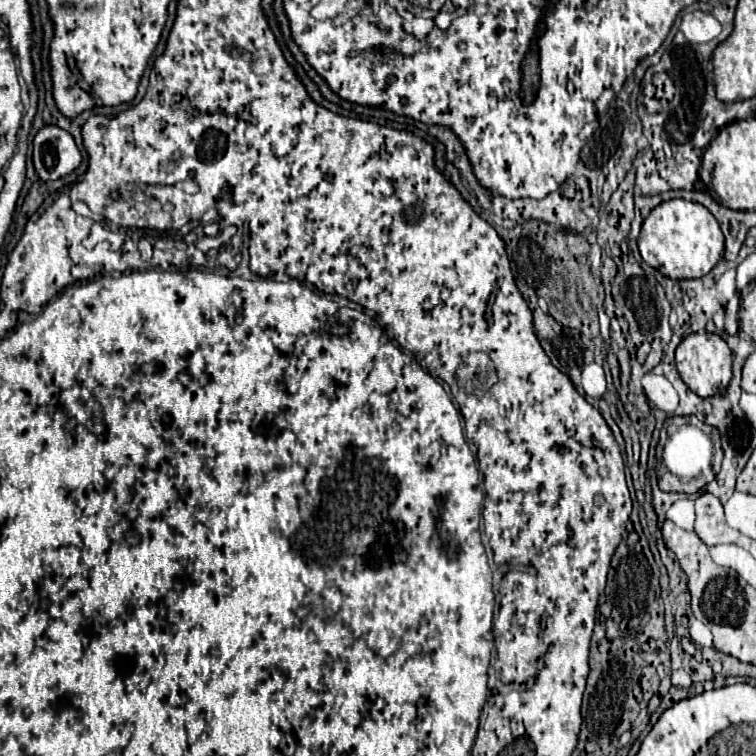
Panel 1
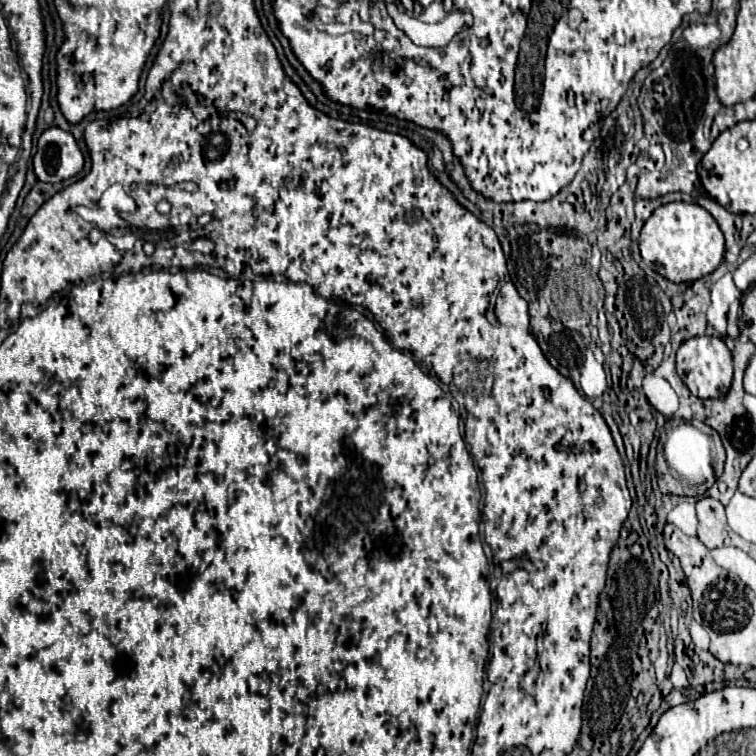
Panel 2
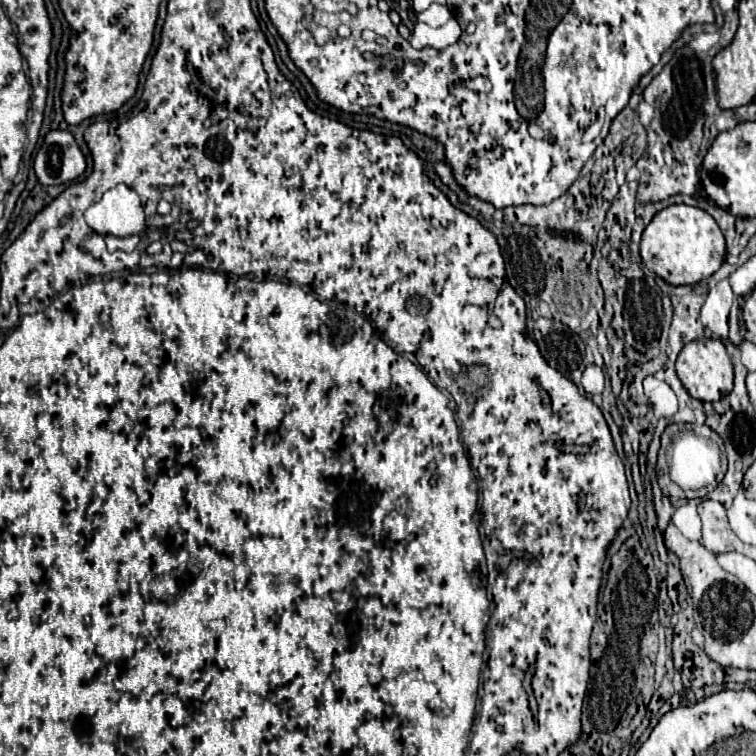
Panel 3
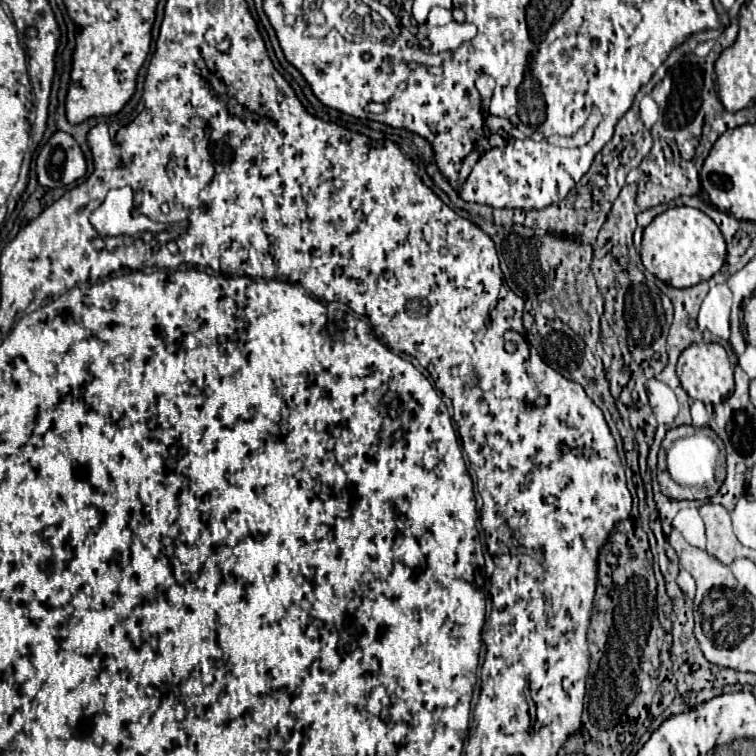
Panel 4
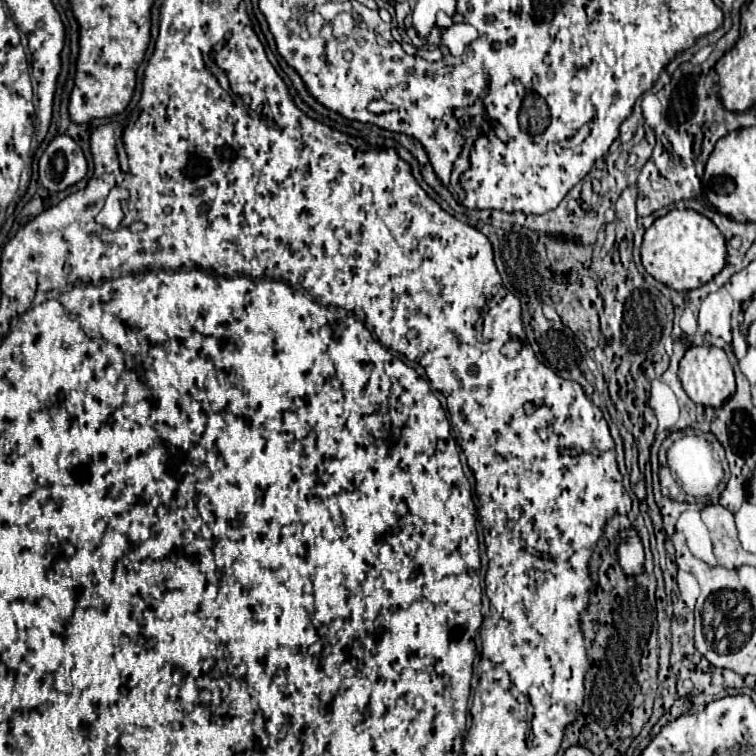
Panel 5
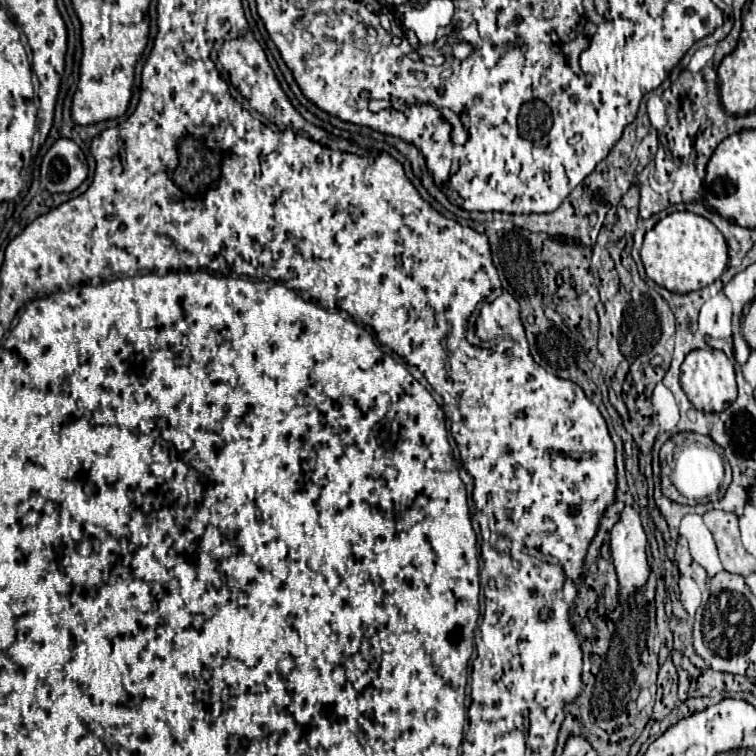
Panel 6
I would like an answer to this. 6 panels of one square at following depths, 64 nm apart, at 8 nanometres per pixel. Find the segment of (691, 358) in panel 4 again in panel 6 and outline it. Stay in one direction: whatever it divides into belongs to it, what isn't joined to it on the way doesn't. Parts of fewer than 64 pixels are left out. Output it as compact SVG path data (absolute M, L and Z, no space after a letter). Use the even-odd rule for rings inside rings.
M704 348L704 350L692 350L686 354L682 366L680 366L680 384L686 392L688 400L694 404L694 408L704 412L722 412L736 400L736 380L734 380L734 366L726 358L722 350Z

